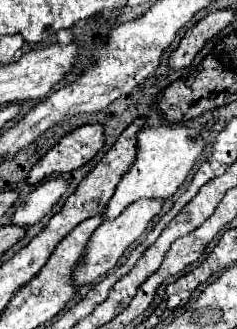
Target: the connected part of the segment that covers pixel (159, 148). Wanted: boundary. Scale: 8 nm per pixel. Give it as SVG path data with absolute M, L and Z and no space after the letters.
M163 125L157 129L145 129L137 135L137 155L129 171L117 183L113 197L109 199L103 221L117 219L131 203L139 199L167 199L171 197L189 175L197 157L203 151L203 141L197 131L187 129L183 125Z

